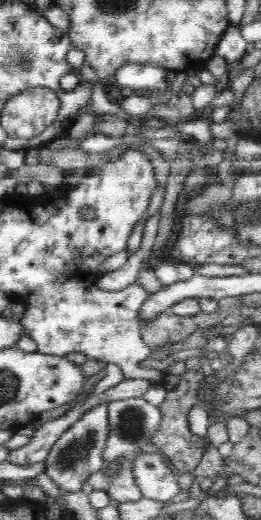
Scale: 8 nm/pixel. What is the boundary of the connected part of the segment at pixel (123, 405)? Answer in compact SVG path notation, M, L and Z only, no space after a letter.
M143 397L113 400L108 403L108 437L105 439L104 450L101 451L101 462L104 471L110 475L106 490L111 500L118 503L138 501L144 497L140 491L139 475L136 466L139 465L142 444L155 444L164 424L164 412L159 406L150 404Z

